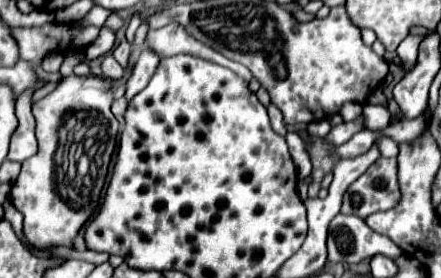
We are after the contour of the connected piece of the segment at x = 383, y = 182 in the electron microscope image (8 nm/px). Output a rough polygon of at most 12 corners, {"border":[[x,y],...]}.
{"border":[[379,158],[343,194],[367,218],[399,202],[397,160]]}

